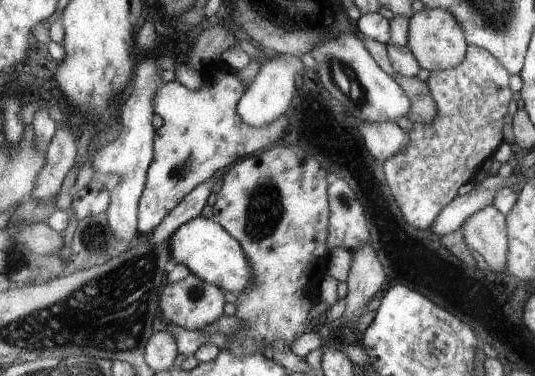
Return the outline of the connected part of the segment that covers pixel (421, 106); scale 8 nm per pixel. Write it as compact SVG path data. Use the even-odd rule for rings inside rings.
M393 73L391 77L403 89L408 98L409 108L406 117L412 123L428 124L432 122L436 115L436 106L426 82L399 73Z

